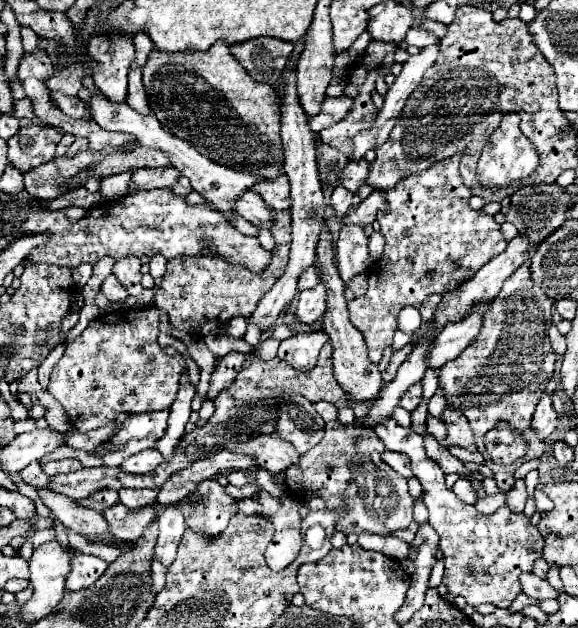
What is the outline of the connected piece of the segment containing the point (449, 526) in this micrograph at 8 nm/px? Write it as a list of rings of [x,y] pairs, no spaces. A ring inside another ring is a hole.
[[[394,419],[376,427],[378,439],[388,451],[408,453],[412,461],[412,473],[424,487],[424,503],[430,511],[430,525],[440,537],[440,549],[444,553],[444,585],[452,595],[462,595],[468,605],[494,603],[496,607],[510,607],[514,597],[522,591],[518,577],[532,571],[534,561],[542,555],[544,539],[540,531],[530,523],[524,513],[512,513],[506,505],[492,515],[482,515],[474,505],[460,501],[444,483],[444,471],[424,453],[422,435],[412,429],[400,427]]]

